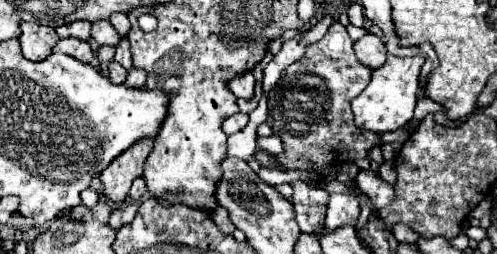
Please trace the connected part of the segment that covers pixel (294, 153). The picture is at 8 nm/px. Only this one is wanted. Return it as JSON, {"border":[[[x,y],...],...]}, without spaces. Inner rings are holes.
{"border":[[[333,21],[325,37],[307,47],[305,55],[285,69],[277,87],[269,93],[267,125],[283,141],[283,155],[275,159],[289,169],[315,169],[357,161],[375,145],[381,145],[377,133],[365,133],[353,125],[351,99],[357,97],[371,81],[373,69],[359,63],[353,51],[353,39],[347,29]]]}

